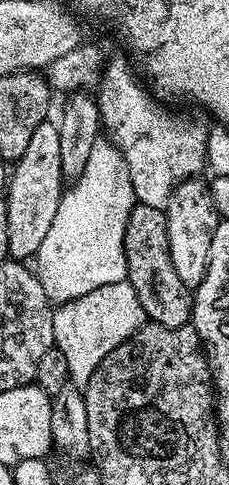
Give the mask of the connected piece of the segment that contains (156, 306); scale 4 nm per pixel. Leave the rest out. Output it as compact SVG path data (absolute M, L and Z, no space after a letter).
M139 203L133 205L126 223L124 250L128 281L138 295L138 303L142 303L145 318L149 322L166 327L182 327L189 324L192 319L194 293L186 287L186 283L182 283L178 271L174 271L174 263L170 259L167 212Z

